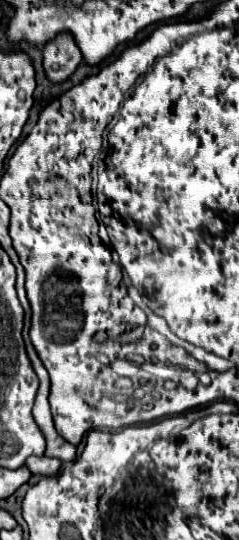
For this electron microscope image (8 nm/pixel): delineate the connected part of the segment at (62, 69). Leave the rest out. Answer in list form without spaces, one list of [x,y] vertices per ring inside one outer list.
[[[60,32],[44,44],[44,70],[50,82],[64,82],[82,62],[82,52],[72,34]]]

